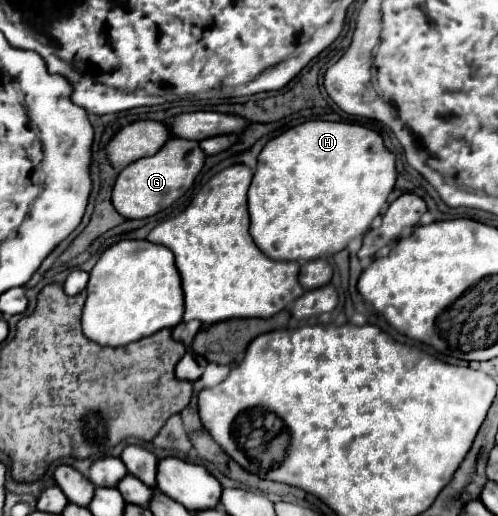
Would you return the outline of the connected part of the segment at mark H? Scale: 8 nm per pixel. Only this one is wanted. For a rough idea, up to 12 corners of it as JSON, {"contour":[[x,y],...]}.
{"contour":[[360,124],[272,138],[248,190],[274,260],[340,252],[380,214],[394,154]]}

